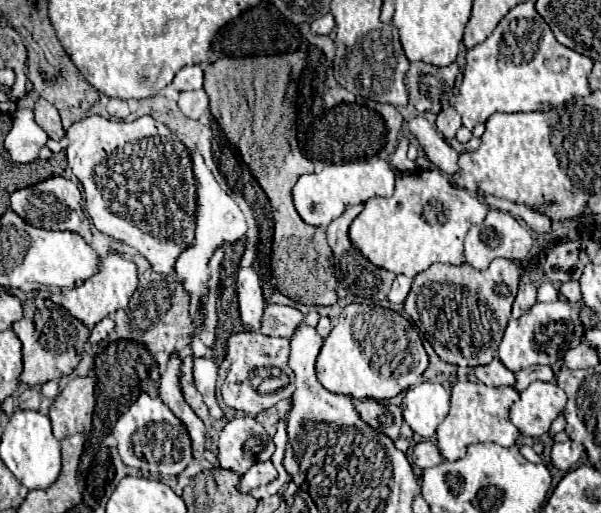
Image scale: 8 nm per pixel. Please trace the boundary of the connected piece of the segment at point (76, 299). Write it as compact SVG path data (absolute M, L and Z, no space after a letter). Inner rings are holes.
M110 253L106 259L100 261L100 271L92 279L84 281L80 287L67 290L66 293L48 293L48 291L42 291L42 293L56 305L62 305L72 317L82 321L88 329L92 329L98 321L102 321L110 313L114 313L118 309L126 309L136 287L138 287L136 265L128 259L124 259L120 253Z

